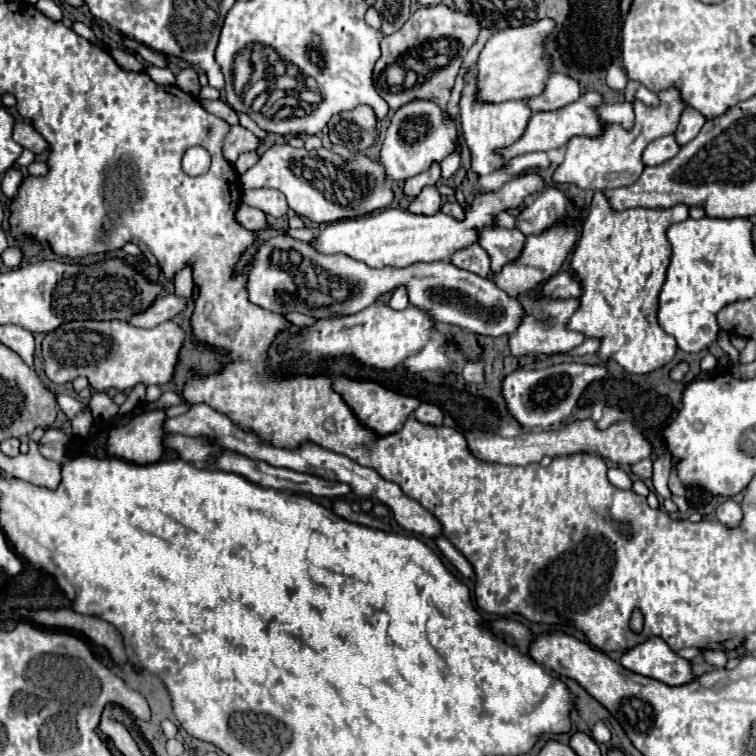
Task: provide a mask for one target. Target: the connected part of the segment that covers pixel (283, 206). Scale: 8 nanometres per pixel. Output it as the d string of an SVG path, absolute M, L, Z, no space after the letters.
M250 189L242 193L242 203L262 209L266 215L282 217L288 213L286 197L276 189Z

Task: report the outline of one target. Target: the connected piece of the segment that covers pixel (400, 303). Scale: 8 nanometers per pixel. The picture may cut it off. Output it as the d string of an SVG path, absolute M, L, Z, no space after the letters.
M402 285L402 287L398 287L396 291L394 291L394 295L392 295L392 299L388 301L390 305L392 305L392 309L406 309L408 305L410 305L410 301L408 301L408 291L406 291L406 287Z

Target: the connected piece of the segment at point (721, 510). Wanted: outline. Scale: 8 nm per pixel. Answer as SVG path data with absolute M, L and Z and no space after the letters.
M728 499L728 501L724 501L724 503L718 505L716 517L718 517L718 521L722 525L726 525L726 527L732 529L732 527L740 525L740 521L742 521L742 509L740 509L738 503L734 503L732 499Z

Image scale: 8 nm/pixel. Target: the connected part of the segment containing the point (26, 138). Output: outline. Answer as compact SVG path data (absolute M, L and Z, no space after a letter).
M16 123L14 125L14 141L24 145L24 149L30 149L34 155L40 155L48 149L48 141L32 127L32 123Z

